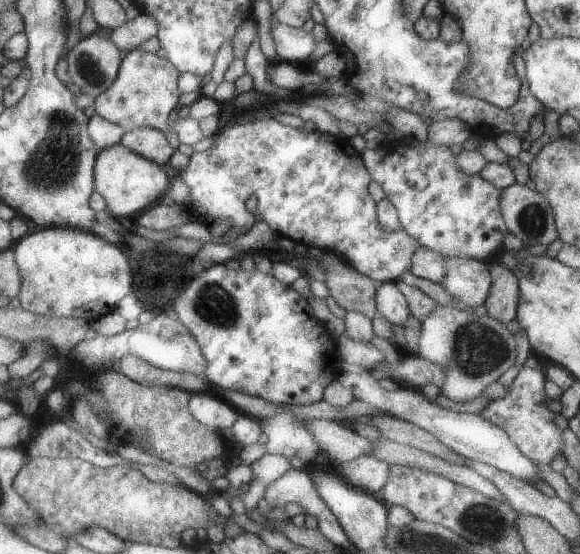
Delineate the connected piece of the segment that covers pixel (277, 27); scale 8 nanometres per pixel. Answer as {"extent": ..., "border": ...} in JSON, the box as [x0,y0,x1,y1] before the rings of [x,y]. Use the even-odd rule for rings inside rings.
{"extent":[272,18,315,64],"border":[[[275,18],[272,23],[272,34],[282,61],[293,64],[308,64],[309,56],[315,50],[315,36],[304,27],[291,27]]]}

